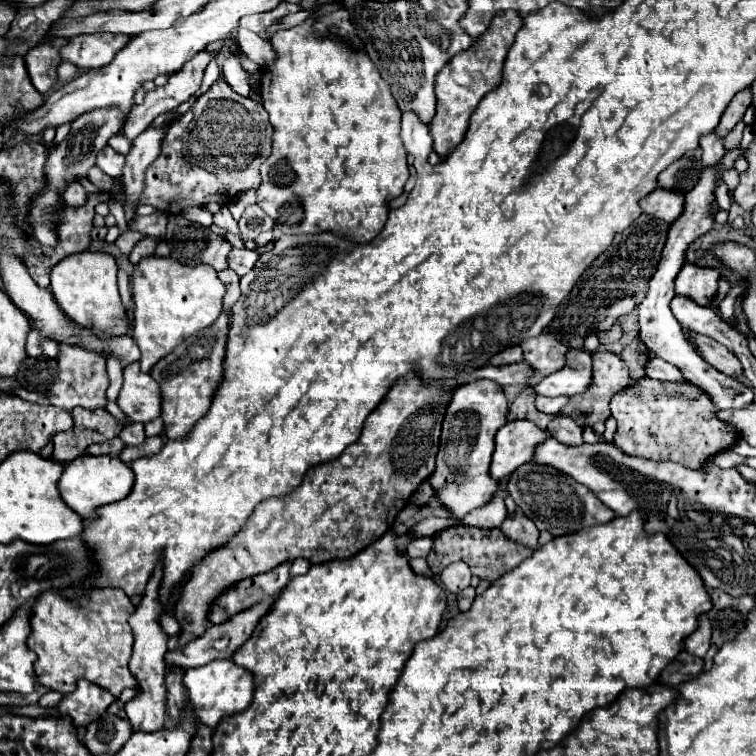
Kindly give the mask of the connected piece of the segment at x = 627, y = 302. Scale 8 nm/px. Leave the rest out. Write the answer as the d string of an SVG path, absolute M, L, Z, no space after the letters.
M622 299L622 303L614 303L614 307L610 307L610 315L608 315L608 319L600 325L600 331L608 331L608 329L616 323L616 319L628 315L628 313L634 309L634 305L636 305L634 299Z

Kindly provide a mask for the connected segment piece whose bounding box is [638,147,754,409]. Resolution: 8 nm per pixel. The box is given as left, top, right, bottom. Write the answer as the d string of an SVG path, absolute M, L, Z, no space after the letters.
M740 147L736 149L730 149L724 153L724 157L712 165L712 167L706 167L698 185L686 195L686 203L684 203L684 211L682 215L670 225L670 231L668 231L668 239L666 239L666 245L664 245L664 251L662 251L662 259L658 263L658 269L654 273L654 277L650 279L650 287L648 287L648 295L644 297L644 301L638 305L638 311L640 311L640 317L638 317L638 325L640 325L640 339L642 343L650 349L650 353L654 357L660 357L668 363L674 363L684 379L692 381L694 385L698 385L702 391L706 391L710 395L710 399L714 399L718 403L718 409L740 409L740 407L746 407L746 403L752 401L754 393L750 387L746 387L744 383L740 383L736 377L730 377L722 371L716 371L714 367L710 367L700 355L698 351L694 351L694 347L686 341L684 333L682 333L682 327L680 323L674 319L672 311L670 311L670 301L674 297L674 279L678 275L678 271L682 269L684 265L684 253L688 249L688 245L704 235L706 231L712 229L714 225L714 217L716 217L716 209L714 209L714 189L718 185L718 181L722 179L722 173L732 169L734 167L734 161L744 155L746 151L742 151Z

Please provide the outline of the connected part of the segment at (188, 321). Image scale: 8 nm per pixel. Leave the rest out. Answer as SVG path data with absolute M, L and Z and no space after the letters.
M170 257L142 259L132 273L132 297L134 297L134 327L132 337L138 343L142 357L140 369L148 373L154 363L166 357L174 347L184 339L202 331L218 319L222 313L224 299L222 281L216 275L216 269L210 265L182 265Z

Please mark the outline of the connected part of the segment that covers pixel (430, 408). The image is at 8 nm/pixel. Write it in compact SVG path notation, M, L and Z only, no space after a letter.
M414 379L398 383L398 387L390 389L390 395L386 395L382 407L370 413L370 419L366 419L358 443L346 447L346 451L342 451L342 455L334 459L334 463L326 463L326 467L314 467L314 471L310 471L310 475L302 481L302 487L298 487L298 491L290 495L290 499L262 501L254 509L242 531L224 547L206 555L192 569L188 583L184 583L174 609L174 617L180 623L180 645L186 645L204 635L204 631L208 629L210 605L234 583L252 575L260 575L264 571L272 571L274 567L278 567L278 563L294 561L298 557L306 559L308 563L348 559L378 541L386 531L390 531L396 515L402 507L406 507L416 487L434 473L440 427L444 419L444 409L450 403L450 395L452 391L438 391L438 387L414 387Z

